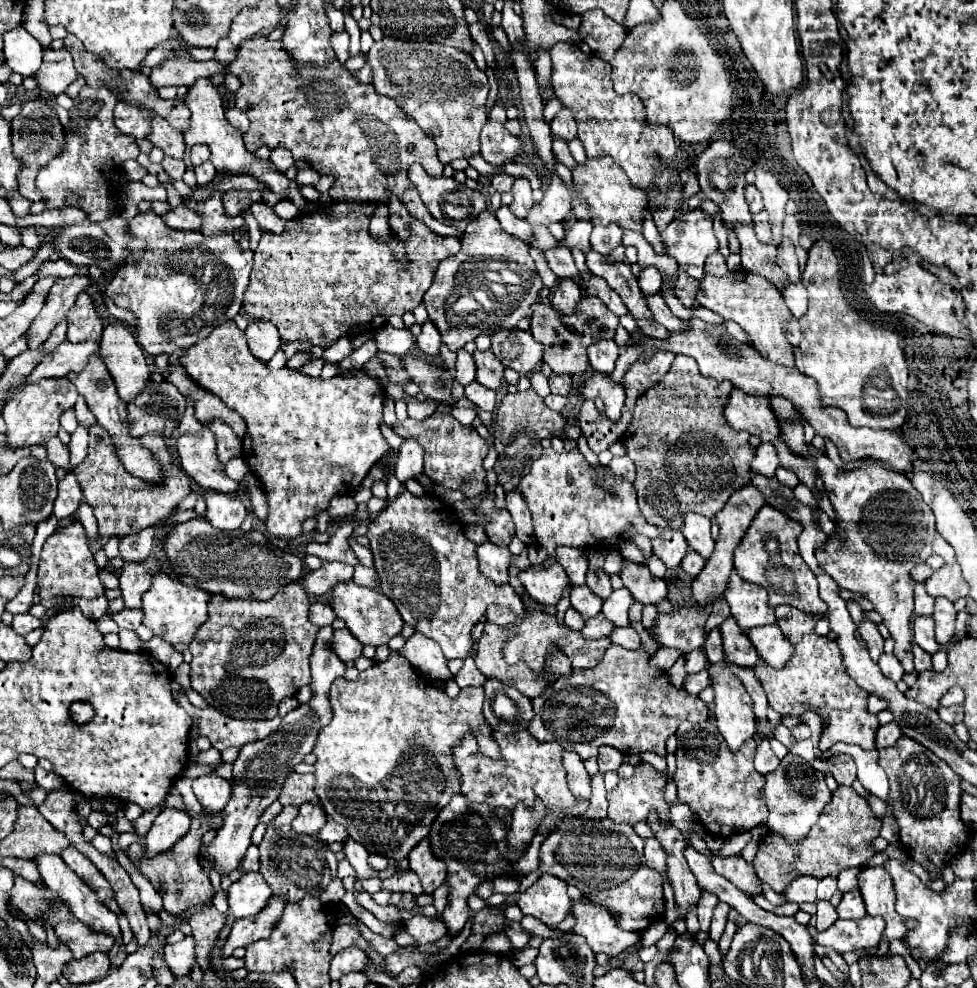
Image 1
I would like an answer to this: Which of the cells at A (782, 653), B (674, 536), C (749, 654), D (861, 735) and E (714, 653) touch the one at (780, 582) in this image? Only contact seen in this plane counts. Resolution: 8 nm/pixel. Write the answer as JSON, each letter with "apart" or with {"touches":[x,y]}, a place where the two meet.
{"A":"apart","B":"apart","C":"apart","D":{"touches":[800,609]},"E":"apart"}

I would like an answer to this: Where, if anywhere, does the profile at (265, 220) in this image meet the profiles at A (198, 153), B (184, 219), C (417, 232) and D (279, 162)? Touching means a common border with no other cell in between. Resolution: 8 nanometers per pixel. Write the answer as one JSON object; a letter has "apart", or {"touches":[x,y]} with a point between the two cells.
{"A":"apart","B":"apart","C":{"touches":[274,232]},"D":"apart"}

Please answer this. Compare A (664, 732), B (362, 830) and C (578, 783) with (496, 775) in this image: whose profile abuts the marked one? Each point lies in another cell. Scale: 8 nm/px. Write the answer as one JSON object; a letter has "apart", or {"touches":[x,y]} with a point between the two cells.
{"A":{"touches":[545,741]},"B":{"touches":[479,750]},"C":{"touches":[567,783]}}

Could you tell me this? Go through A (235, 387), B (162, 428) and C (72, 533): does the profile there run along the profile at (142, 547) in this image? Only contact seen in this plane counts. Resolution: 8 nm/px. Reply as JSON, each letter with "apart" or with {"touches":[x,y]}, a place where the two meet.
{"A":"apart","B":"apart","C":"apart"}

